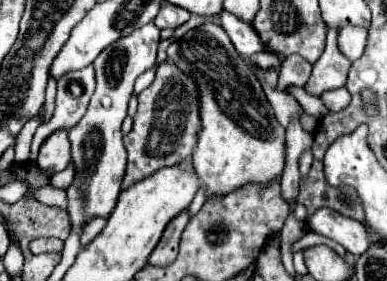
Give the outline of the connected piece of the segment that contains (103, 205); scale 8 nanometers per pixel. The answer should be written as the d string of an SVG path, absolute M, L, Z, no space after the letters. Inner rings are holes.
M144 25L140 29L134 29L114 45L108 45L100 53L100 57L94 59L94 71L96 71L96 91L92 95L92 101L88 105L86 115L74 125L68 133L70 145L72 145L72 165L74 165L74 181L66 189L68 195L68 215L72 221L72 233L64 243L64 257L72 259L80 251L80 233L82 227L94 219L104 217L114 211L120 183L126 169L126 149L122 143L122 121L128 111L128 101L134 89L134 81L138 75L142 75L146 69L150 69L156 63L156 49L160 41L160 29L156 25Z

